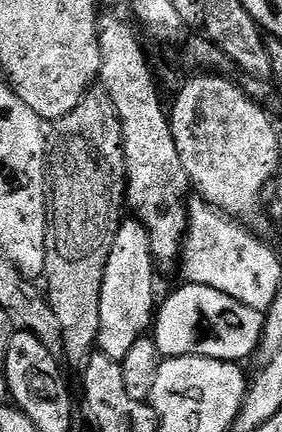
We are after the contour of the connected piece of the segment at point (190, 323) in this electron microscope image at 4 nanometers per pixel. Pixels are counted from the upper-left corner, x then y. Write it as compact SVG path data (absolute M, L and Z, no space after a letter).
M182 283L178 292L173 292L165 301L160 301L152 322L151 338L157 344L158 353L162 357L170 356L202 356L212 360L232 360L245 362L252 352L256 353L261 346L261 335L265 329L265 317L251 306L240 304L235 298L229 297L211 286Z

